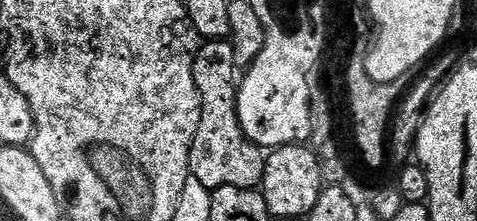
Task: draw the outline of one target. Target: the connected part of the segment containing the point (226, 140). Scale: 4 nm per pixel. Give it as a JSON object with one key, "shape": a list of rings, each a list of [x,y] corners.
{"shape":[[[207,40],[195,53],[195,83],[203,100],[201,124],[191,145],[190,177],[201,180],[214,192],[225,185],[251,189],[262,187],[268,155],[247,138],[233,103],[237,98],[235,65],[241,62],[235,47],[227,40]]]}

